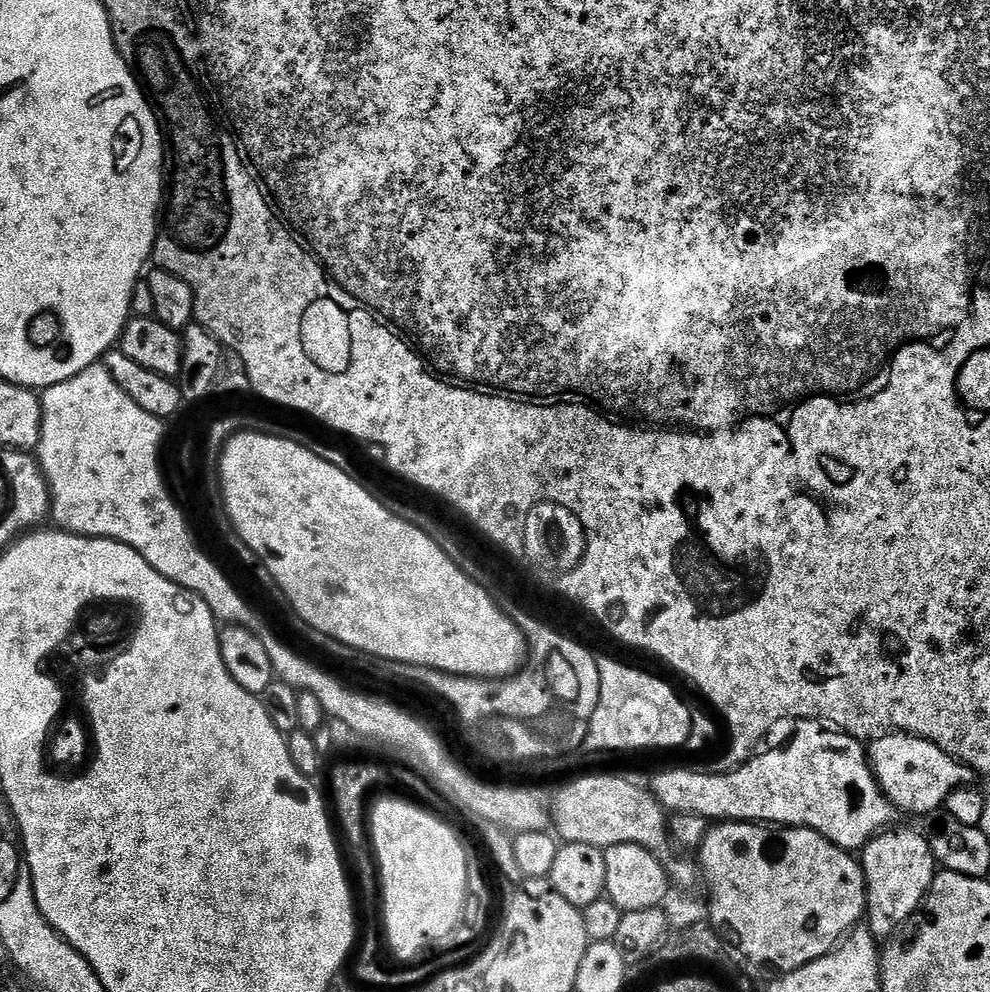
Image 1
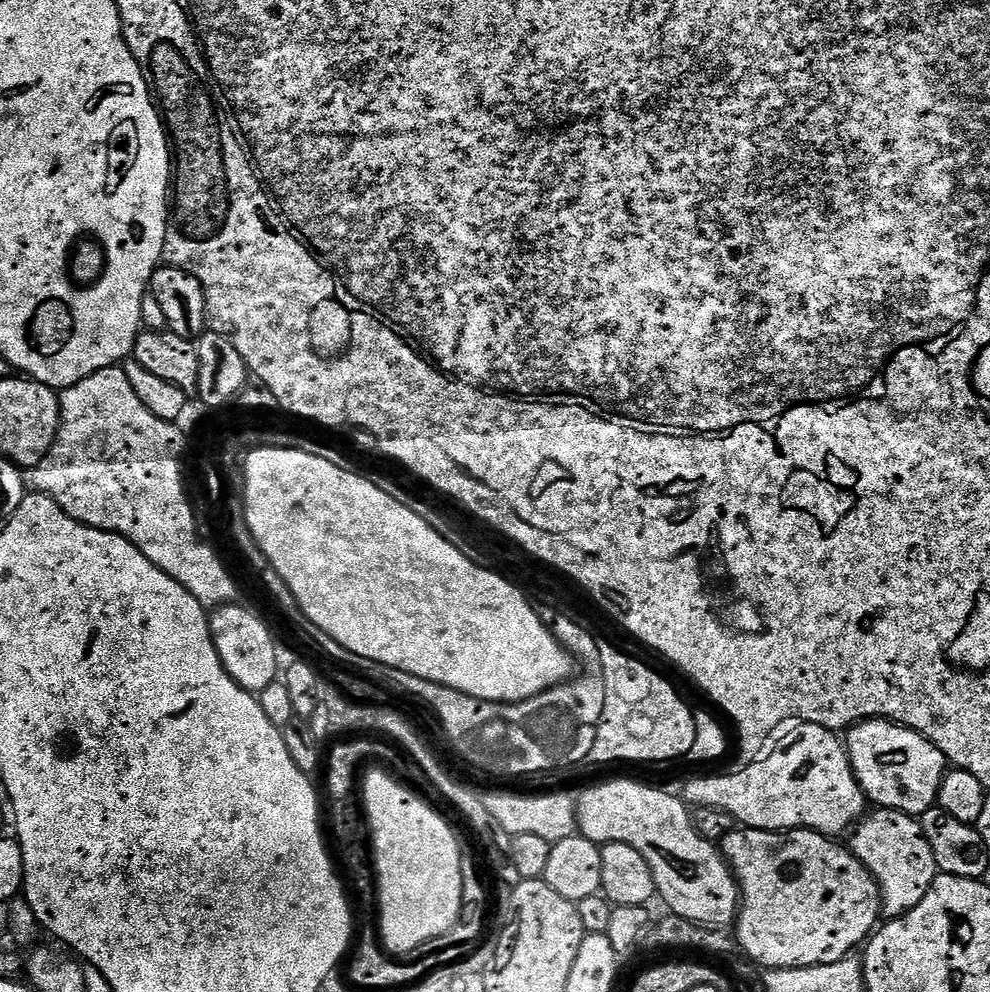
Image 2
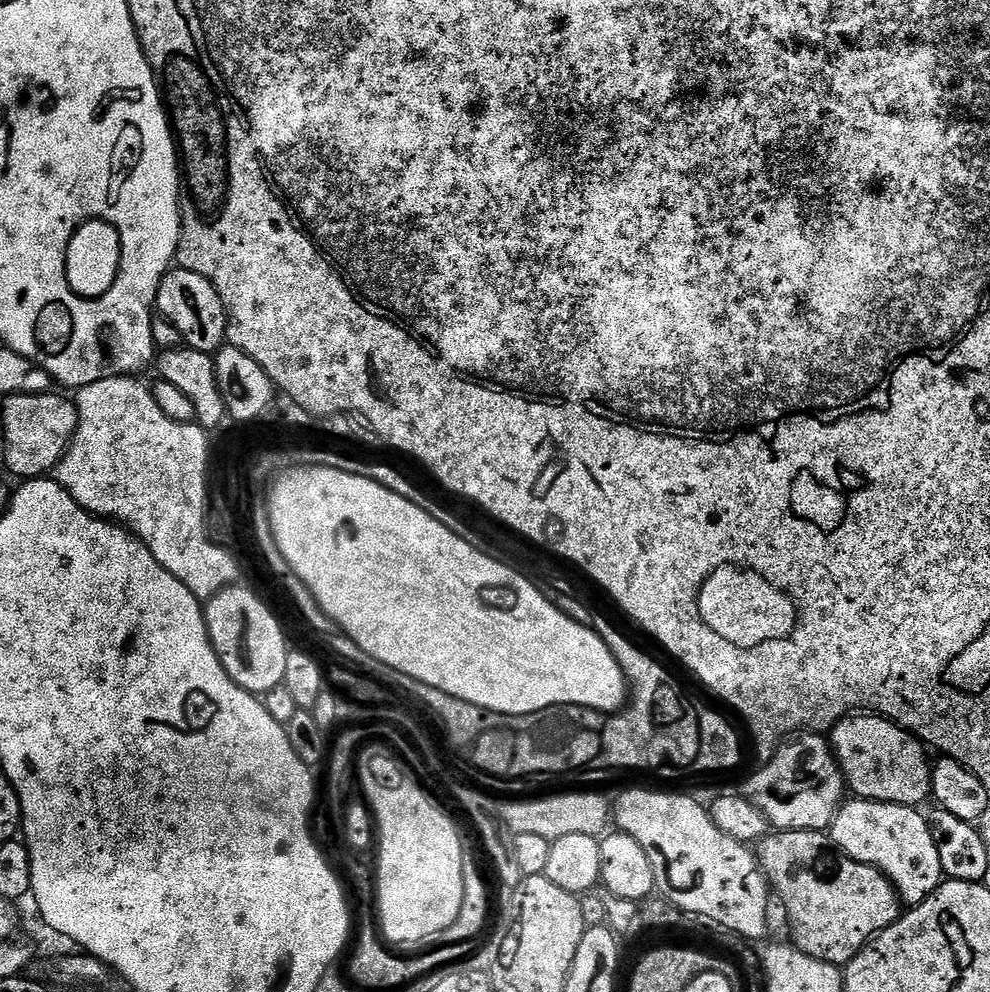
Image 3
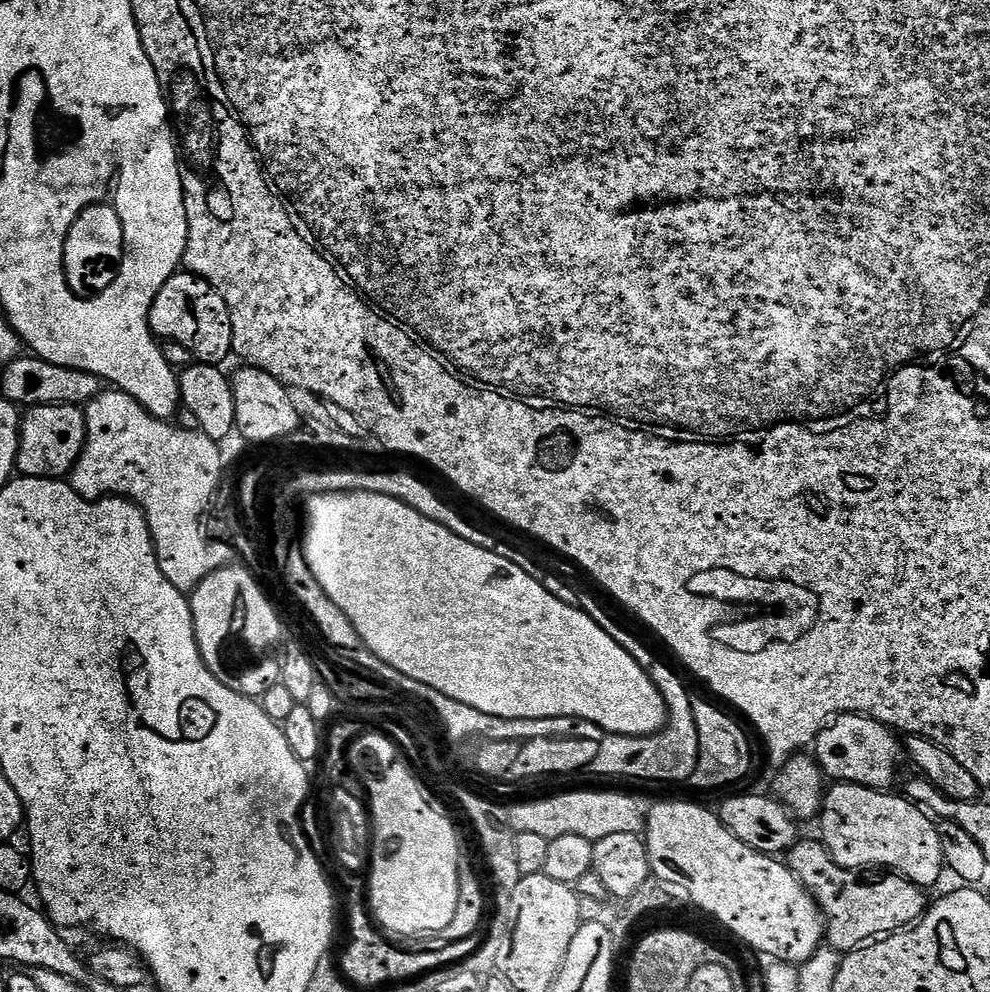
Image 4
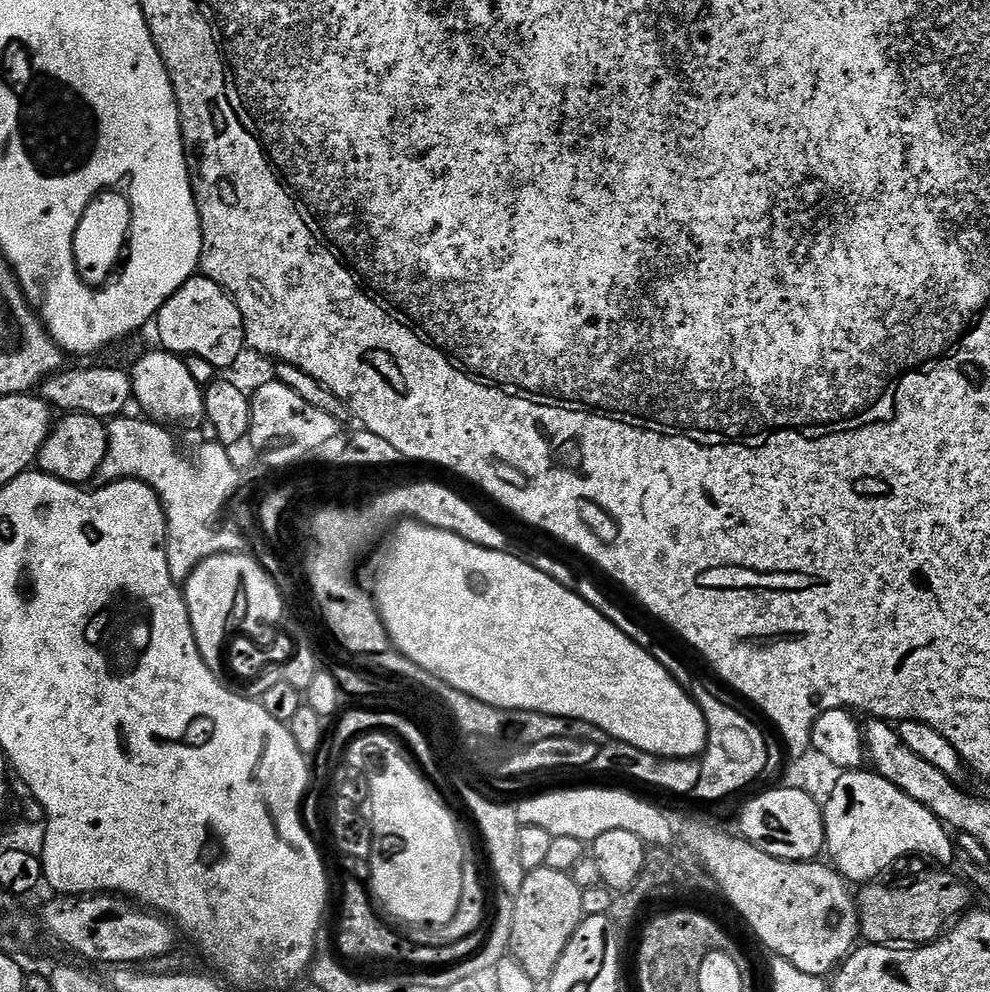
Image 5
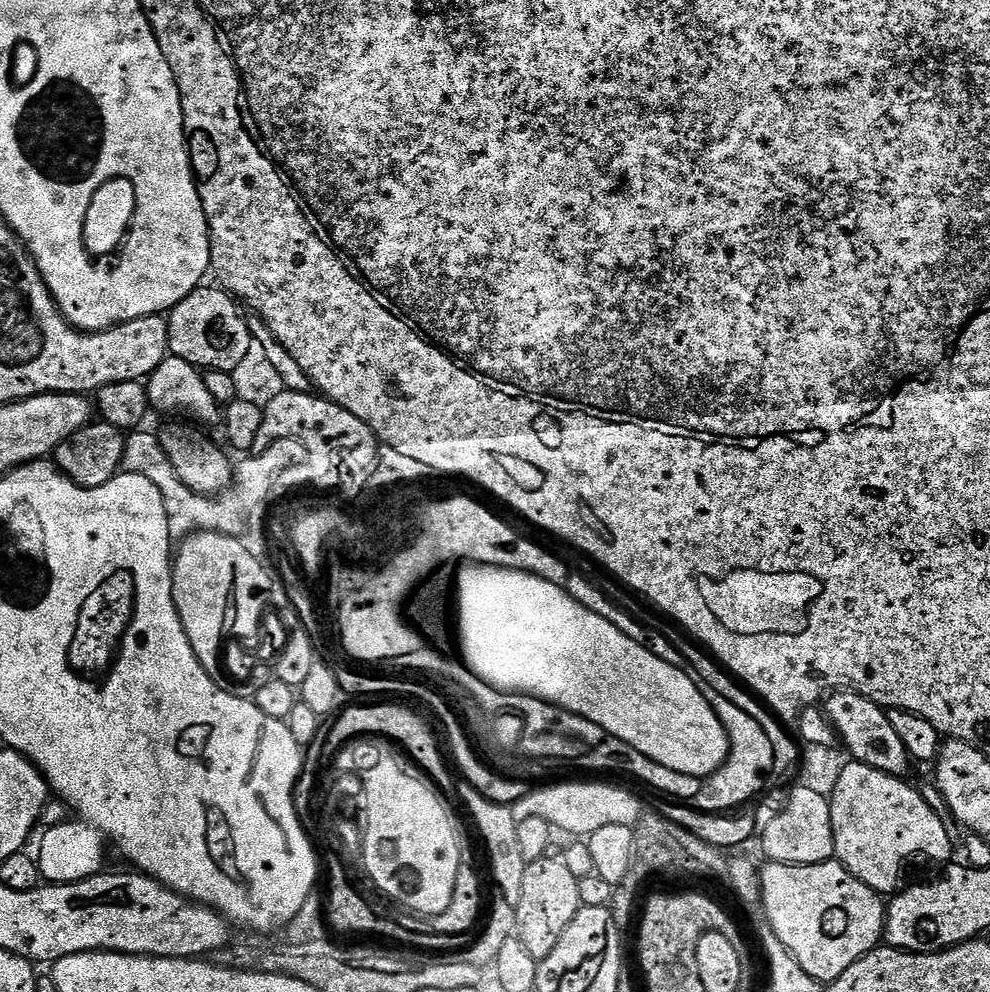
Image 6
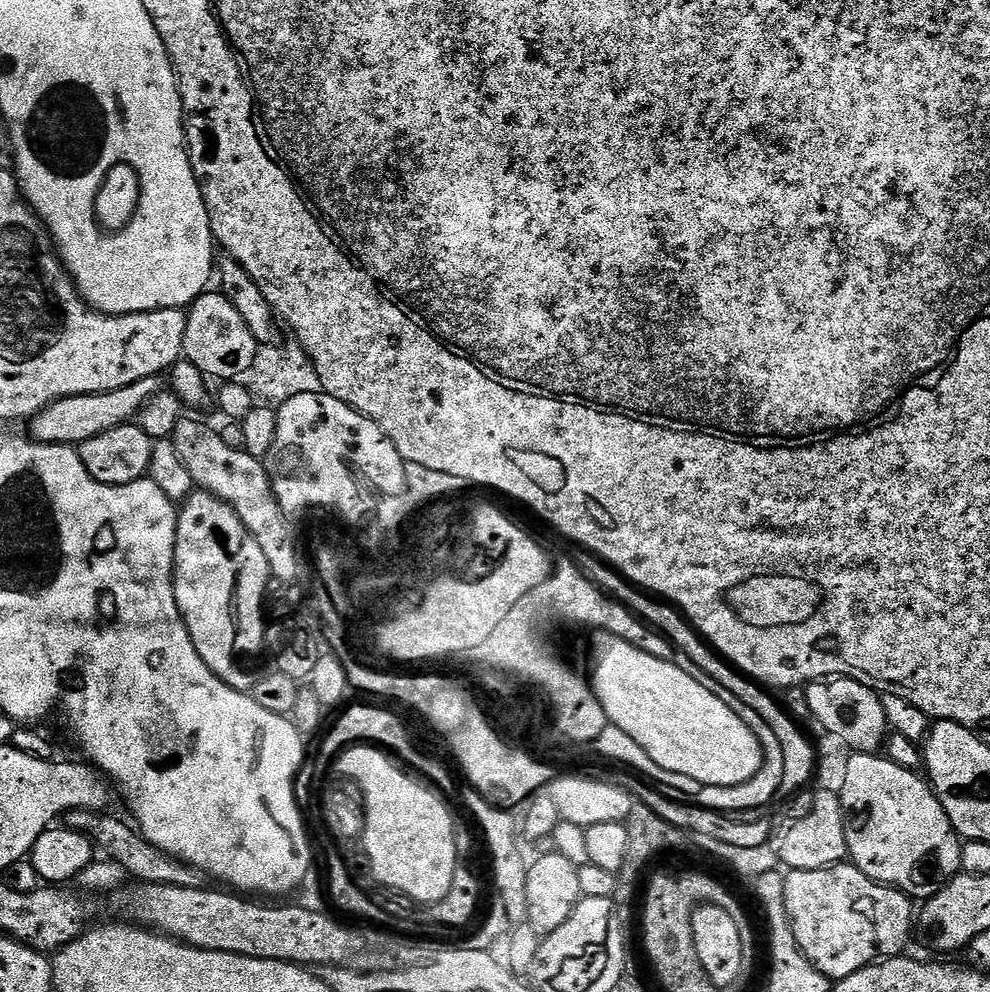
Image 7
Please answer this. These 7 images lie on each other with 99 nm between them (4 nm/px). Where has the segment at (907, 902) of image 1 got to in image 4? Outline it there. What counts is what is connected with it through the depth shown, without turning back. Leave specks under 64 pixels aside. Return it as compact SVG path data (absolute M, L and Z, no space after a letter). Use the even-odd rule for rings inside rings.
M836 782L831 785L824 793L824 802L818 813L818 821L820 820L820 832L819 835L822 837L822 842L828 848L828 852L834 859L841 862L852 862L848 860L873 860L876 864L881 864L881 869L884 870L895 870L899 875L904 876L907 880L914 881L920 888L925 890L931 890L936 883L940 880L940 875L945 874L946 865L944 859L943 850L943 838L940 836L940 829L934 823L933 817L929 815L923 807L917 806L913 801L905 798L903 795L891 796L893 793L888 790L877 790L874 788L867 788L861 784L845 784L843 782Z

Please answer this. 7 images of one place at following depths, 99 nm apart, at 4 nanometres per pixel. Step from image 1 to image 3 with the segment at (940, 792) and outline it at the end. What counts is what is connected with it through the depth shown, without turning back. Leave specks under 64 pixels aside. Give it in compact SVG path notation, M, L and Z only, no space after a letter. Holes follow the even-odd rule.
M849 714L831 729L830 743L853 797L920 806L932 796L932 764L924 741L892 720L879 714Z

